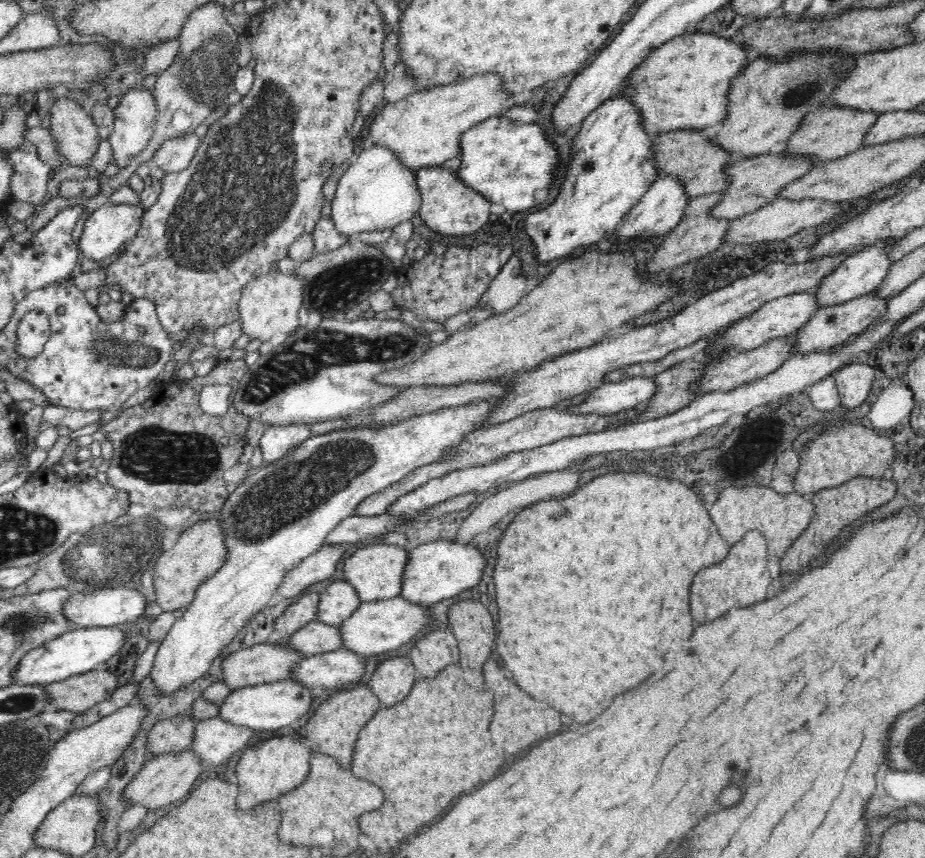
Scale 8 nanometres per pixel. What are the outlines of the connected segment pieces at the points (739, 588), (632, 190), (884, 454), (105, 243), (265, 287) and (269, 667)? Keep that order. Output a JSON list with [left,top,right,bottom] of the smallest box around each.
[[690,529,770,622],[524,96,658,264],[794,421,894,495],[80,203,144,263],[239,275,304,342],[221,643,306,690]]

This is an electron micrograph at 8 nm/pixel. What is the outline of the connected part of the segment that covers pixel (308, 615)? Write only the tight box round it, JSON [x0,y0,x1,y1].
[274,593,319,636]

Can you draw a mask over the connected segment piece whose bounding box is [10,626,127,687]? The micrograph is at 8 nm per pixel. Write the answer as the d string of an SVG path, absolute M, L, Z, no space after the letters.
M126 627L75 628L39 647L29 649L10 670L13 683L28 686L46 686L66 680L72 676L99 670L111 656L124 645Z

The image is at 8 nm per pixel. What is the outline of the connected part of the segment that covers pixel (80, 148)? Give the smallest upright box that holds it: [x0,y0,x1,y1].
[51,93,101,166]

